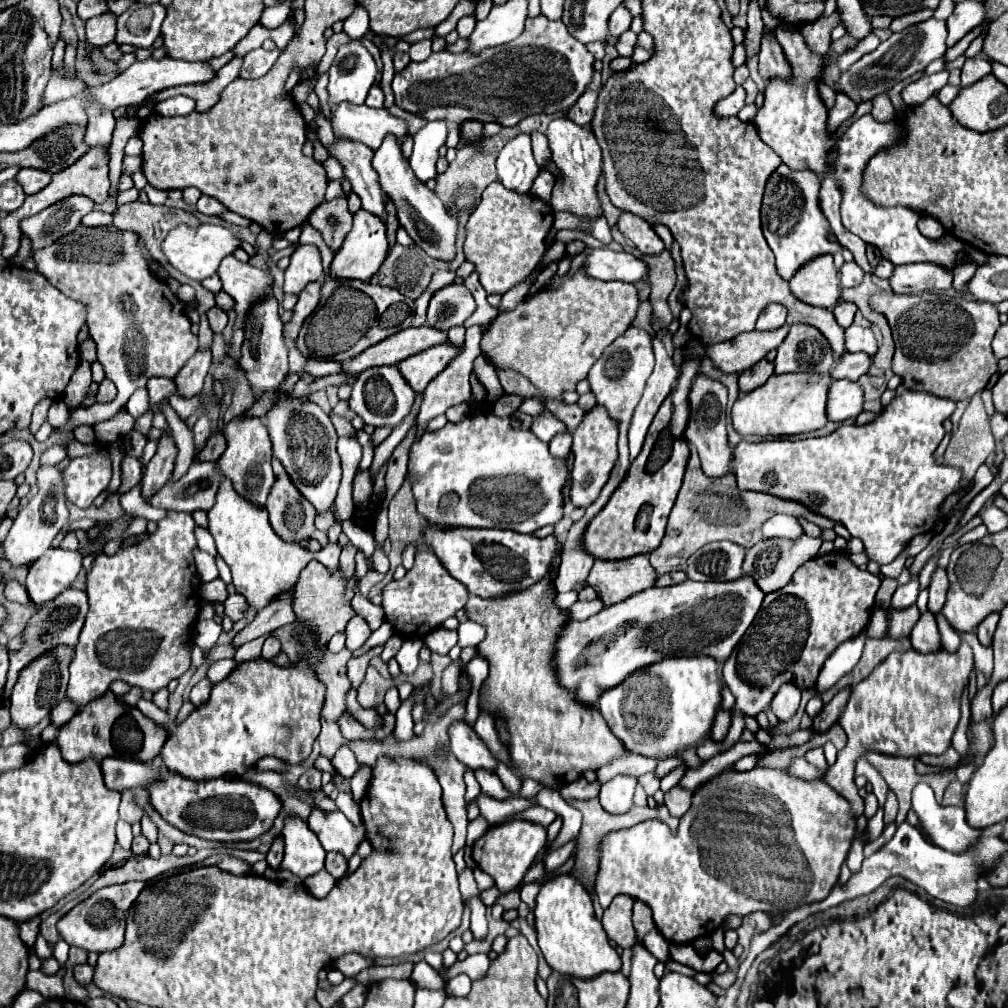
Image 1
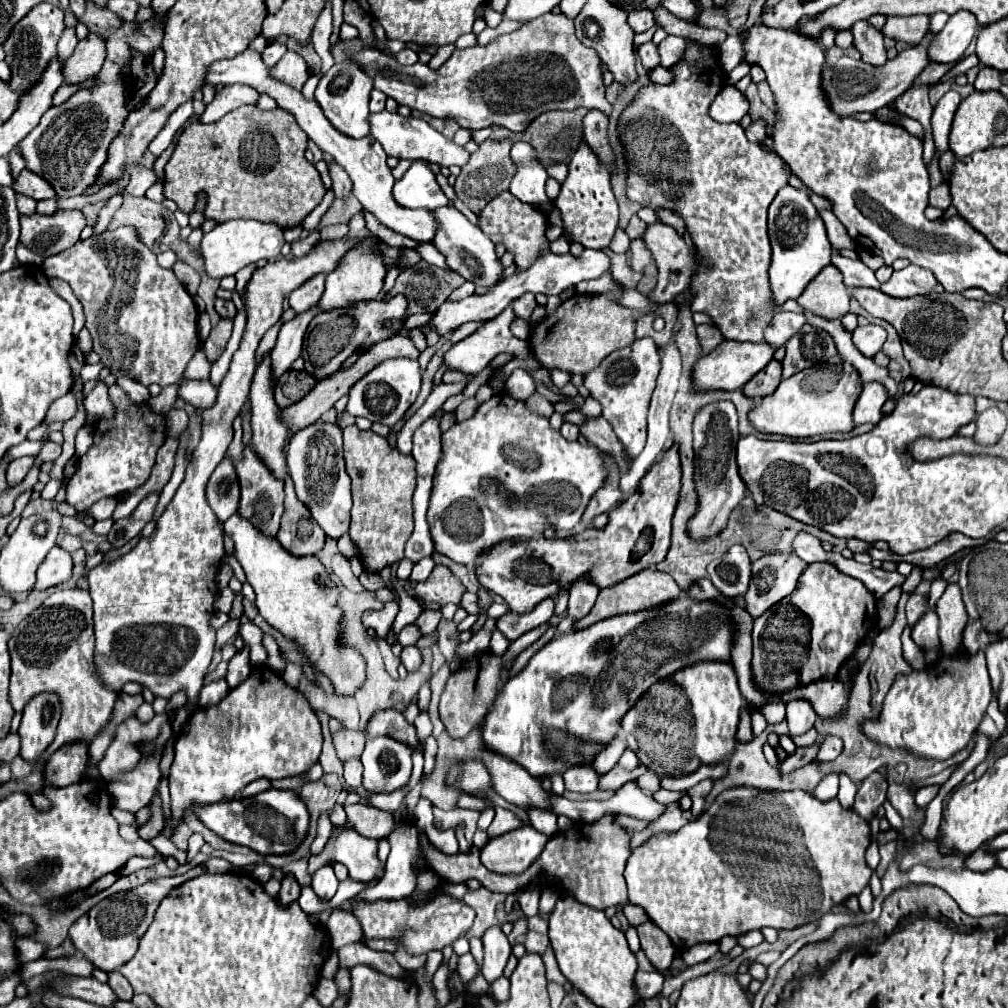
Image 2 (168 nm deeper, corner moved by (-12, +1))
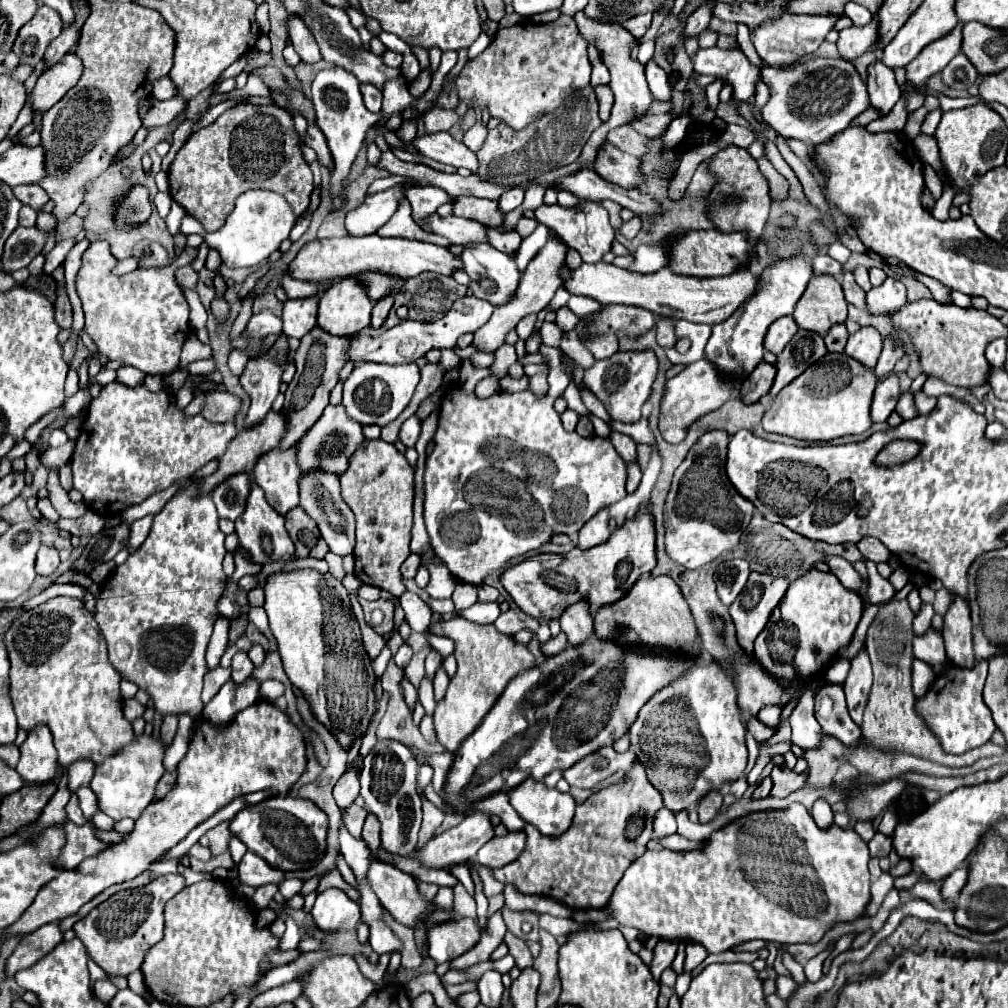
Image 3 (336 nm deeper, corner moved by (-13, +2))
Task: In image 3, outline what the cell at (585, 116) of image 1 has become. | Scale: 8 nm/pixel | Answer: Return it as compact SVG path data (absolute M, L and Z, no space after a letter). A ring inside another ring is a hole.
M606 142L604 150L598 152L594 166L602 178L622 188L640 188L646 182L640 170L640 160L614 148L610 142Z

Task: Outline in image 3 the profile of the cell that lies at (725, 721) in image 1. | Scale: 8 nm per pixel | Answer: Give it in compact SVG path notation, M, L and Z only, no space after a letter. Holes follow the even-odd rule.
M756 716L746 724L746 728L754 734L754 738L756 738L756 742L766 742L766 740L770 740L772 736L774 736L774 728L770 728L770 726L766 726L766 724L762 724Z

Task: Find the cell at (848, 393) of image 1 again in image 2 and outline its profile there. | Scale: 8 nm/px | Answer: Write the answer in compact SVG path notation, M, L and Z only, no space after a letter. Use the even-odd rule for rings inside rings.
M863 383L861 395L853 409L853 423L877 423L881 419L881 407L889 399L887 389L881 383Z

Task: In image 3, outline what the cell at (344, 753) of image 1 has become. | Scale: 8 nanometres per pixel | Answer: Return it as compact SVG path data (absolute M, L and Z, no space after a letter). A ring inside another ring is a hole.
M356 760L352 762L352 768L348 772L342 774L342 778L336 782L334 786L334 800L340 808L350 806L360 792L360 776L358 776L358 768L356 768Z

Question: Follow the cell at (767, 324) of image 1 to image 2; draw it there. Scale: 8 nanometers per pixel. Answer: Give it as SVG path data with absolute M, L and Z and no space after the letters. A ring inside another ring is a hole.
M779 311L771 323L765 329L765 341L769 345L781 347L787 343L787 339L791 335L795 335L803 325L807 323L803 313L787 313L787 311Z

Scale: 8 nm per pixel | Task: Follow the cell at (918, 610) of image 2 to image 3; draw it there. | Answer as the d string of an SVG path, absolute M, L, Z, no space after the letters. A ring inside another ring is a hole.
M922 604L920 614L914 618L914 632L916 632L916 636L922 636L922 634L926 634L930 630L932 616L934 616L932 606L930 604Z

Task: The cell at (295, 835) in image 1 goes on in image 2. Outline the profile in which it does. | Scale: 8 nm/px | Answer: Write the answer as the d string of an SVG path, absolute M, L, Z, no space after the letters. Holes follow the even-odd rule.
M323 865L313 873L313 889L321 899L331 899L337 891L339 879L333 873L331 865Z

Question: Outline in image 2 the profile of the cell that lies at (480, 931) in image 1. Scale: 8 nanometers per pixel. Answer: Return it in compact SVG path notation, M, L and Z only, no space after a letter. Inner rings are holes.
M499 925L489 927L483 937L483 949L485 949L485 959L483 959L483 975L489 983L493 983L497 977L503 975L503 969L507 965L507 959L511 955L511 945L507 941L507 935L501 931Z

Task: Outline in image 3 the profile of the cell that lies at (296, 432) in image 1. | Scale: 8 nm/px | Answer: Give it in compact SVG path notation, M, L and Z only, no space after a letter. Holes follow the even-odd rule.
M318 470L318 474L302 476L300 478L300 506L306 510L306 514L310 514L316 520L316 524L320 528L320 534L328 542L332 554L346 556L346 554L354 552L354 544L356 544L356 538L354 538L354 514L342 502L338 476L322 474L322 470Z

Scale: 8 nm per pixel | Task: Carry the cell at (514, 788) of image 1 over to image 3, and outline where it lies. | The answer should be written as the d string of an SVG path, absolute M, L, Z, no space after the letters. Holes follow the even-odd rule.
M662 808L656 814L656 818L654 818L654 832L658 834L658 838L670 836L670 834L676 832L676 818L674 818L674 814L670 810Z

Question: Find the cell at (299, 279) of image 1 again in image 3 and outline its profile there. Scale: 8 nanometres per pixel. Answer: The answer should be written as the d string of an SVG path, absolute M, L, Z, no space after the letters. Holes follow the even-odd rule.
M304 298L302 302L288 300L282 312L282 334L290 338L302 338L316 326L318 298Z

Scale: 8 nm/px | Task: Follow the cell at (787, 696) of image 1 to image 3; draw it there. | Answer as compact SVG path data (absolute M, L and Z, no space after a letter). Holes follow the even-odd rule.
M806 690L800 696L796 710L790 716L792 724L792 744L800 746L802 750L814 750L822 742L822 728L814 718L814 690Z

